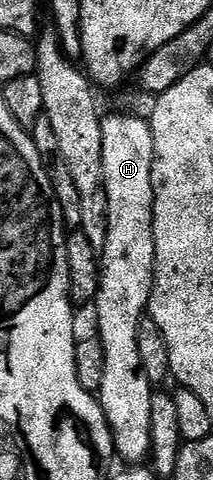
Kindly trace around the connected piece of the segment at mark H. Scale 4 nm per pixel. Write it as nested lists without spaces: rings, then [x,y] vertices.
[[[114,113],[111,117],[108,115],[102,117],[102,162],[104,163],[104,175],[102,176],[102,186],[106,189],[106,223],[104,226],[104,232],[106,232],[106,242],[100,245],[100,272],[98,274],[98,296],[93,302],[92,309],[98,312],[98,330],[96,330],[96,336],[99,341],[102,342],[102,350],[104,351],[104,380],[100,383],[100,387],[97,391],[97,399],[102,404],[102,410],[106,416],[106,422],[110,424],[110,434],[114,440],[114,452],[120,458],[123,457],[126,463],[142,463],[149,458],[150,444],[152,443],[152,395],[155,390],[152,388],[152,382],[148,379],[148,375],[142,369],[142,360],[140,359],[140,343],[136,343],[136,335],[138,334],[138,328],[142,322],[144,314],[147,312],[150,303],[150,292],[154,290],[154,260],[156,259],[156,243],[154,242],[154,192],[152,191],[152,167],[154,166],[154,136],[150,130],[149,120],[145,116],[143,117],[129,117],[126,113]]]

